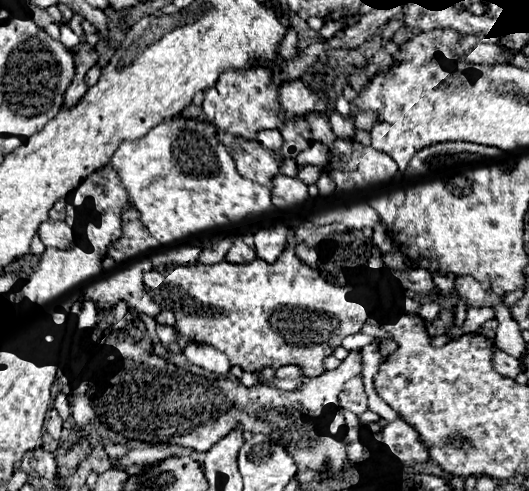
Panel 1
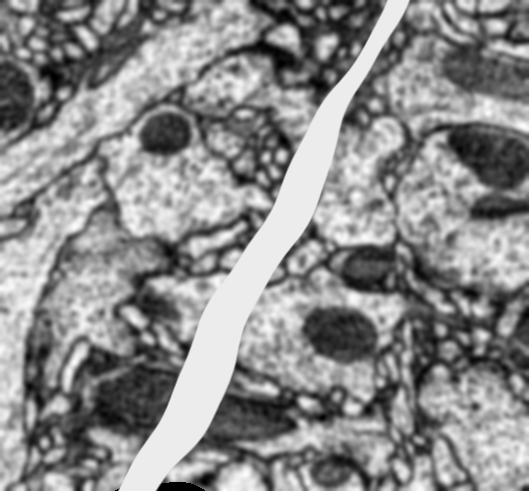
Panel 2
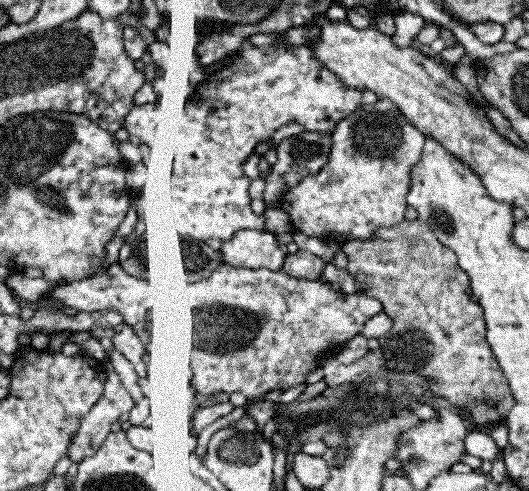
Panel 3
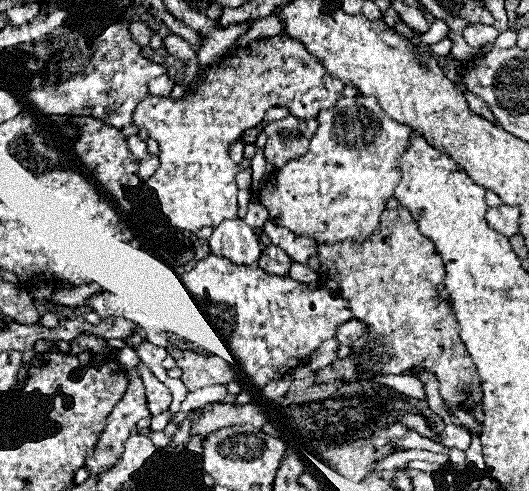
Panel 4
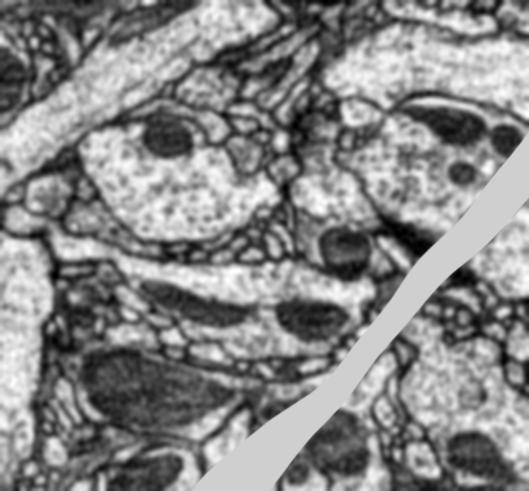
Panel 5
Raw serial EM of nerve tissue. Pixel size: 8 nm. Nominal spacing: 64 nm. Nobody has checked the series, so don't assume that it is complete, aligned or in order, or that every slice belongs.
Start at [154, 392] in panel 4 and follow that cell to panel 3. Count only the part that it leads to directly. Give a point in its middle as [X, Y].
[128, 375]

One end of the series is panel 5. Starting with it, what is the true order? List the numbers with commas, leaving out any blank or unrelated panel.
5, 1, 2, 4, 3

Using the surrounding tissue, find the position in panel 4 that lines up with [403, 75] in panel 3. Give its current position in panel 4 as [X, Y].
[387, 67]

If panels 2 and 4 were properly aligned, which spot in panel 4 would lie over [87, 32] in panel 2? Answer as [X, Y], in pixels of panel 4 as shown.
[441, 22]

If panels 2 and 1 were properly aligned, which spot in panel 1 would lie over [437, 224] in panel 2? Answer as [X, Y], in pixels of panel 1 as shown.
[408, 199]

